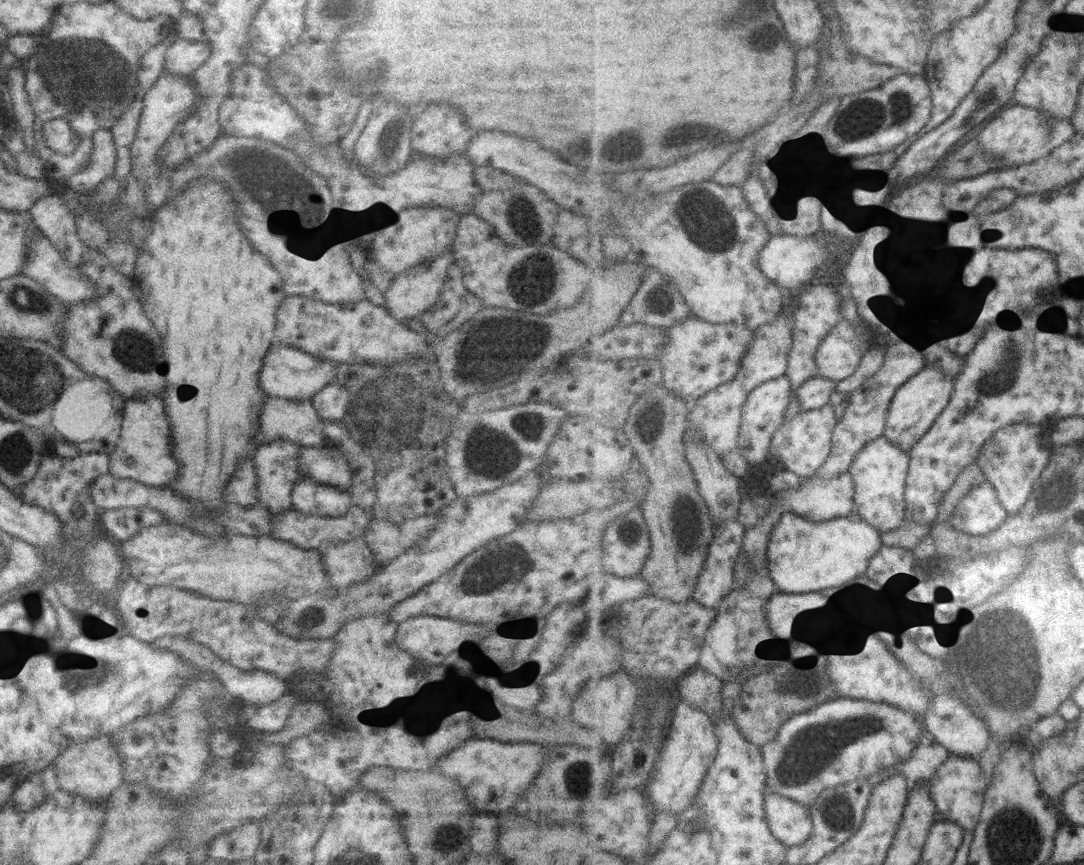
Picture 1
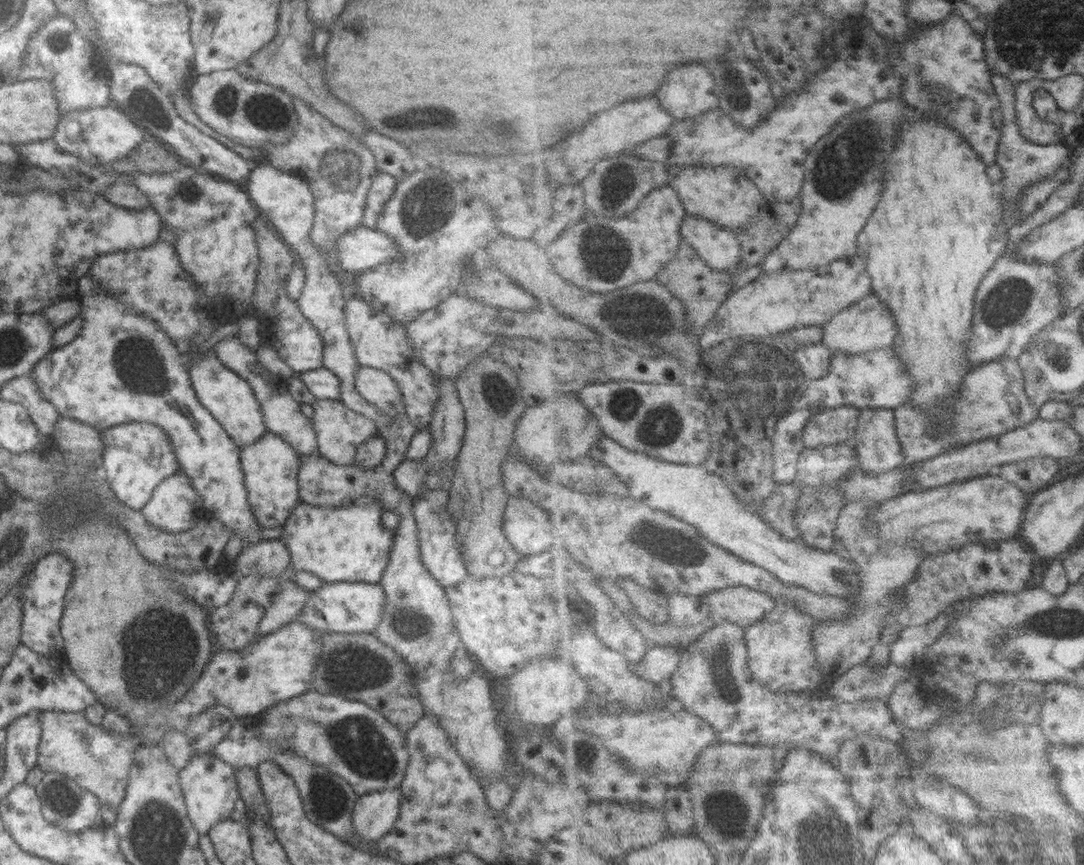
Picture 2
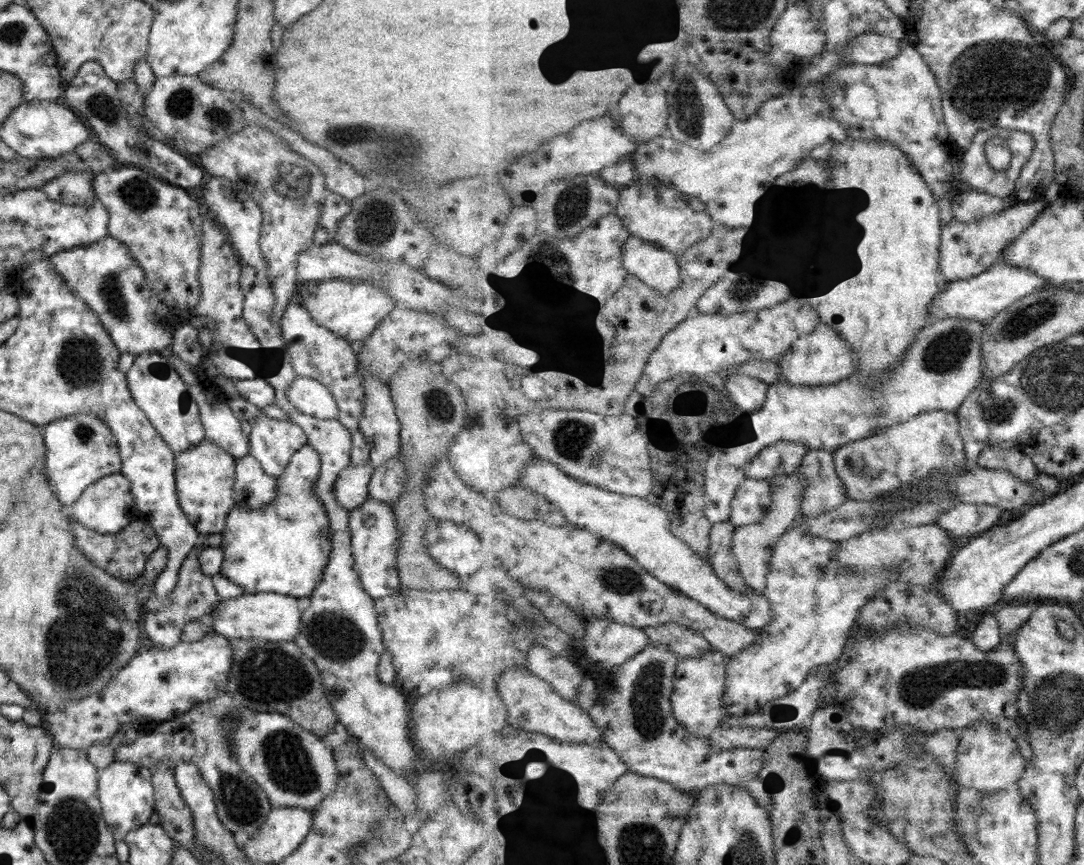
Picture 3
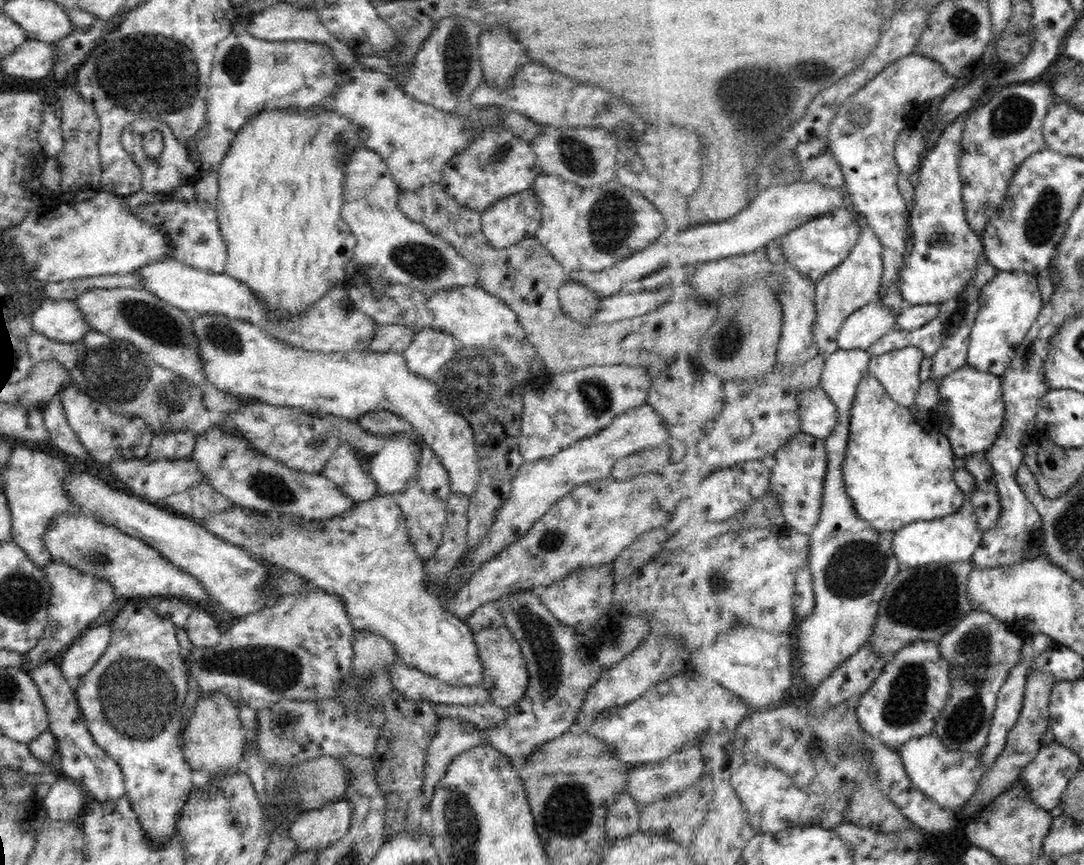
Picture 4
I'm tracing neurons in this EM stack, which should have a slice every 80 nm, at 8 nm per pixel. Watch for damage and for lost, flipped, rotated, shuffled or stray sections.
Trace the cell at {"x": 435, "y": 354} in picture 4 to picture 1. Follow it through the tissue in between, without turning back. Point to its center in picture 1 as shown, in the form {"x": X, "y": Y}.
{"x": 330, "y": 402}

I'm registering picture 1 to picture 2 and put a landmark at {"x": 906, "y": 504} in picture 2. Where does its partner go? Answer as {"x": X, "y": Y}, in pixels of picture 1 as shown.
{"x": 246, "y": 546}

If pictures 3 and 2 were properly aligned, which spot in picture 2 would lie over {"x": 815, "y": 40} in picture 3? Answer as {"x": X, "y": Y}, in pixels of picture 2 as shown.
{"x": 856, "y": 0}

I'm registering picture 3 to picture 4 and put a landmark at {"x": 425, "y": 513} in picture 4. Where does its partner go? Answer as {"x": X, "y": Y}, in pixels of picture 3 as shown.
{"x": 758, "y": 544}

